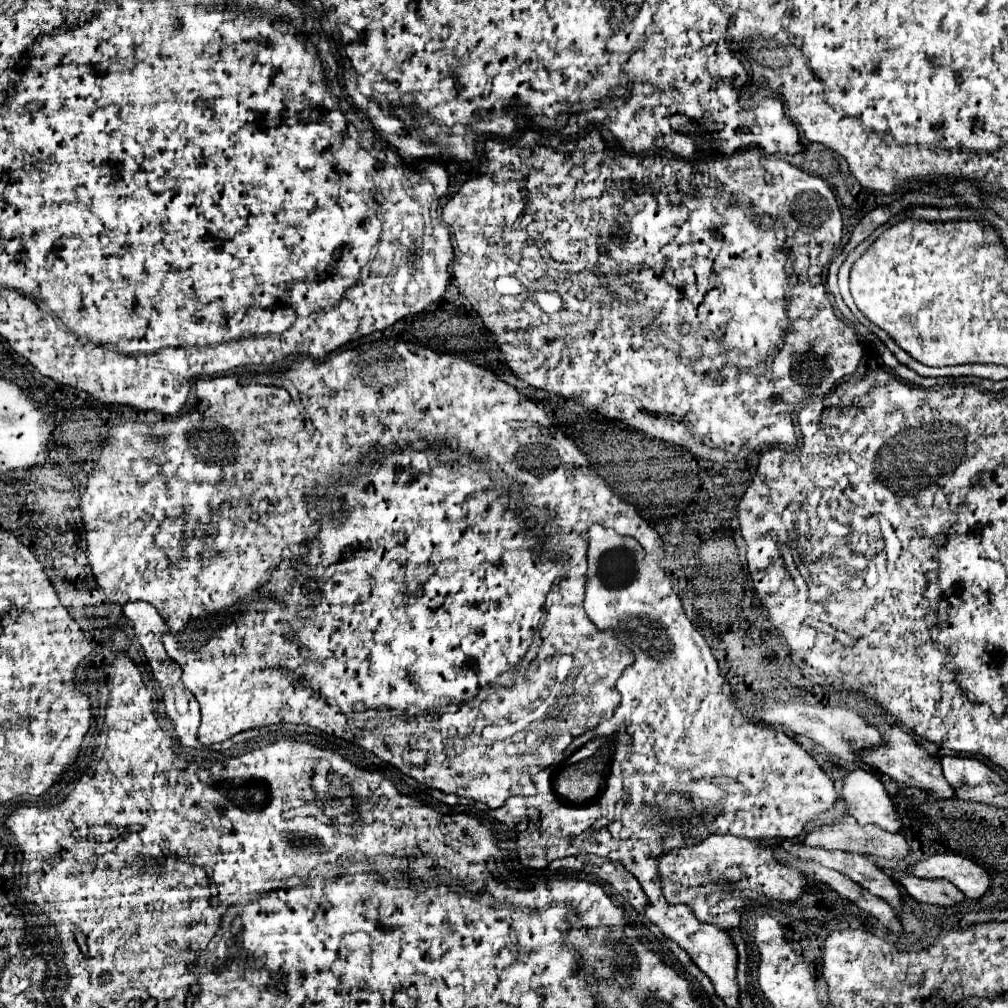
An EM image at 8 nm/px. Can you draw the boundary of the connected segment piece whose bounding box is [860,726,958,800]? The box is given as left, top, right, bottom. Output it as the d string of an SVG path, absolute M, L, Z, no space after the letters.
M892 726L888 730L888 734L884 736L886 740L886 746L878 746L878 748L870 748L870 750L864 750L860 752L860 758L874 766L876 770L880 770L882 774L888 774L890 778L910 786L910 788L918 788L922 792L928 792L932 794L936 800L952 800L952 798L958 798L952 784L948 784L948 780L944 778L942 774L942 764L940 764L940 754L930 754L928 750L924 750L922 746L916 744L916 740L906 734L904 730Z

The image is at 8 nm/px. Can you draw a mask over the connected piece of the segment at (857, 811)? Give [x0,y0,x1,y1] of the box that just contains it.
[842,770,900,832]

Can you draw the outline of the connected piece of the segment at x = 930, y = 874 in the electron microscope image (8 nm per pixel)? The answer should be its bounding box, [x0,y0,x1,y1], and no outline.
[914,854,990,898]

